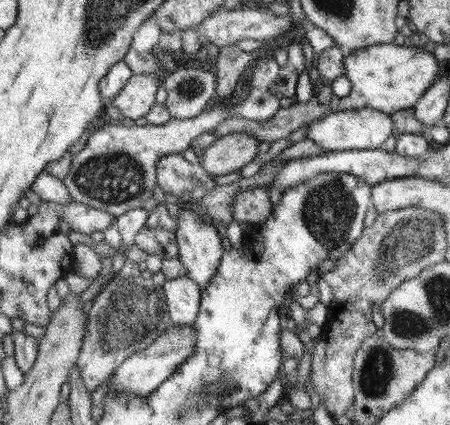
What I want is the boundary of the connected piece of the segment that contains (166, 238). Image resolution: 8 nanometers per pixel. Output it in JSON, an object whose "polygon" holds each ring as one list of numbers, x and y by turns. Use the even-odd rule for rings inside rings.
{"polygon":[[143,227,135,237,135,244,148,254,156,254,164,259,177,258,178,246,175,234,166,228,145,228]]}

